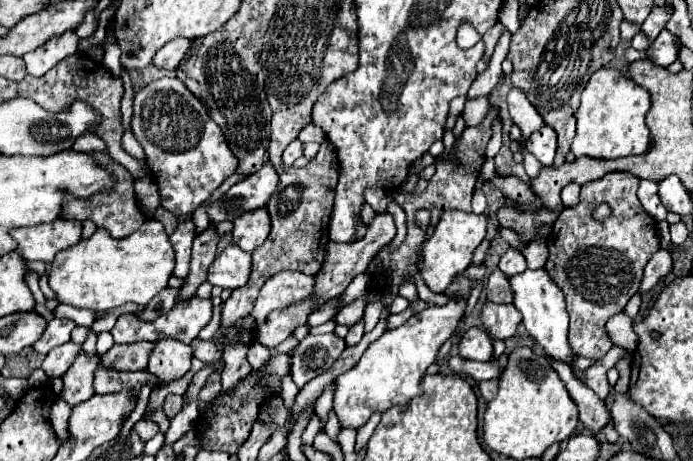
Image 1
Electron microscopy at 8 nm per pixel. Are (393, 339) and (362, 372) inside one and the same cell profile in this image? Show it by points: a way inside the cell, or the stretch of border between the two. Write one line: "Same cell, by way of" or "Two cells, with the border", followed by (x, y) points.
Same cell, by way of (375, 354)

